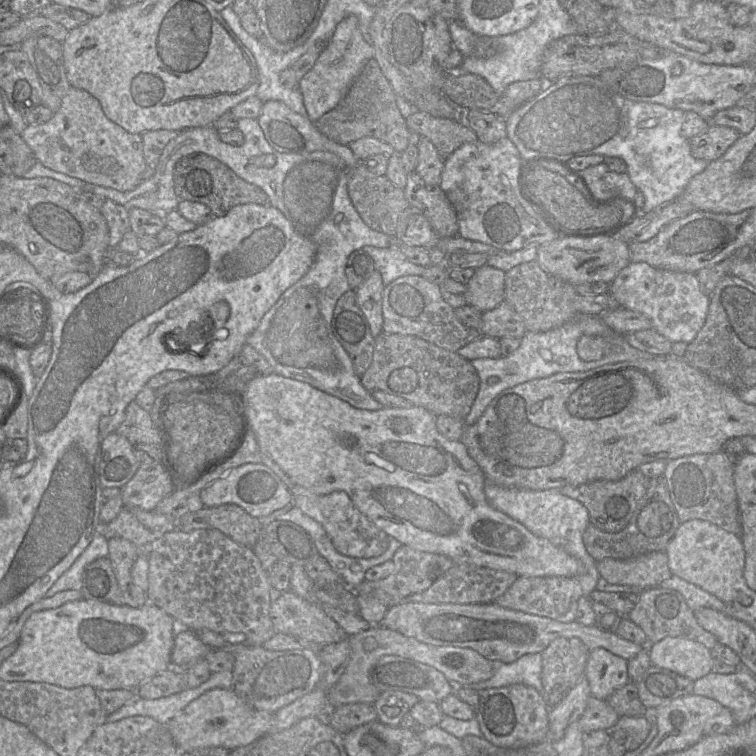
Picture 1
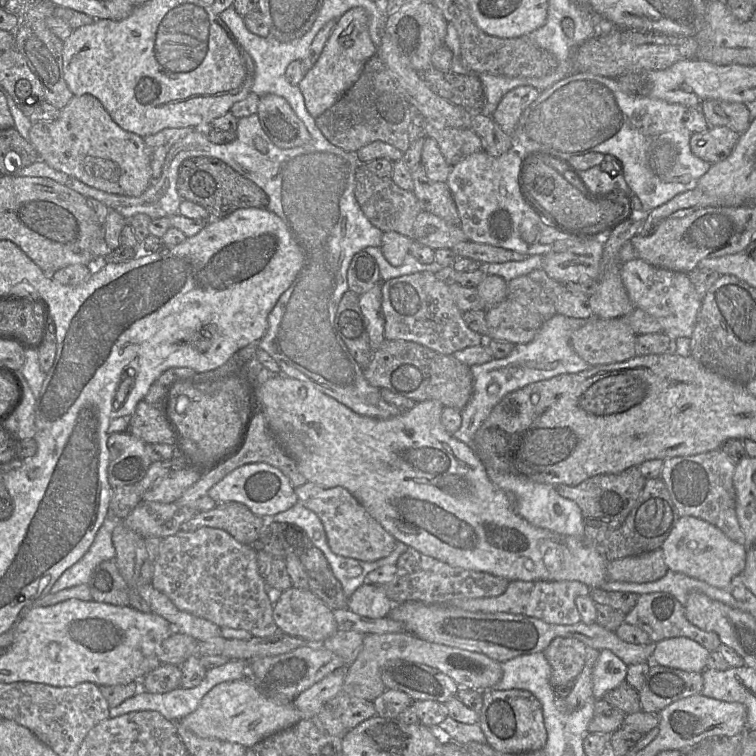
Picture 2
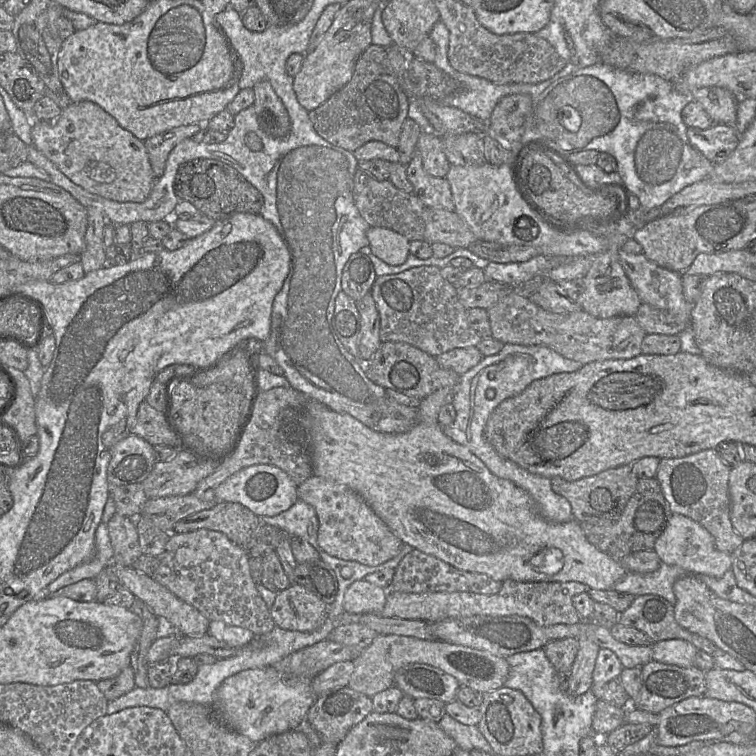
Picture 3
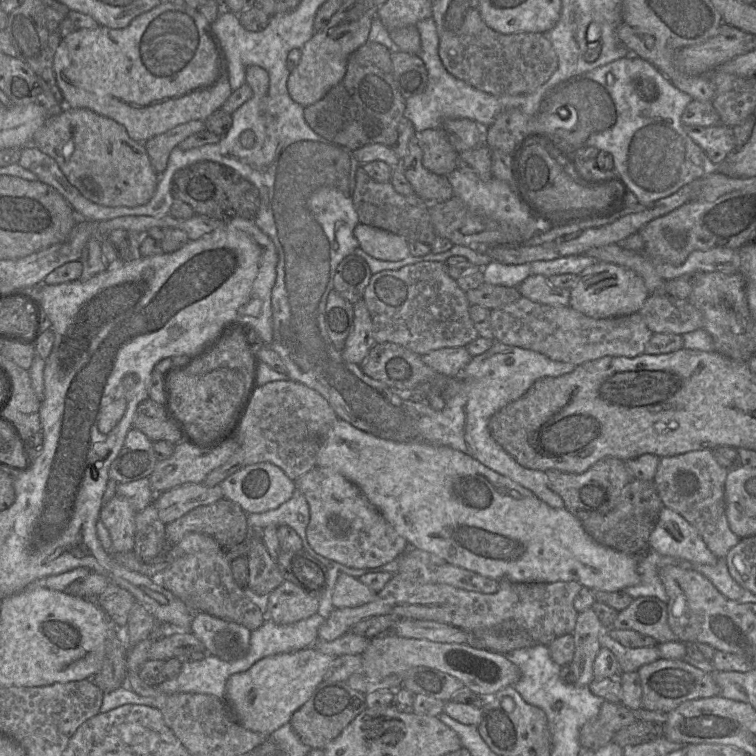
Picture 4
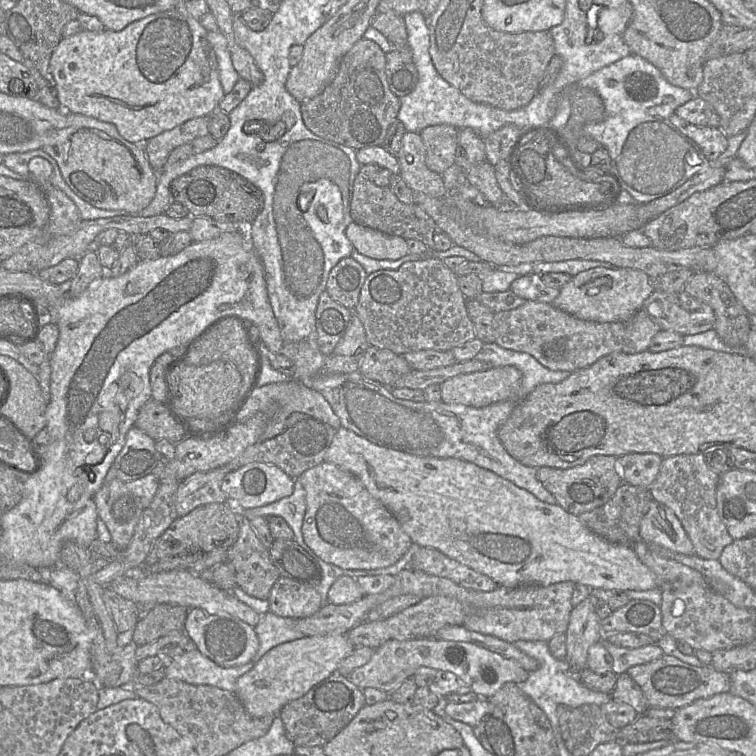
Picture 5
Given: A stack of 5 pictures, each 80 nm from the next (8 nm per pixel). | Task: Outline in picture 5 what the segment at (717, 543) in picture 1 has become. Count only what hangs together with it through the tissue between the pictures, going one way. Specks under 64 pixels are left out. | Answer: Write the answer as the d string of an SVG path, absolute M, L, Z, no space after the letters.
M651 500L640 522L640 538L685 555L694 555L694 547L681 522L666 505Z

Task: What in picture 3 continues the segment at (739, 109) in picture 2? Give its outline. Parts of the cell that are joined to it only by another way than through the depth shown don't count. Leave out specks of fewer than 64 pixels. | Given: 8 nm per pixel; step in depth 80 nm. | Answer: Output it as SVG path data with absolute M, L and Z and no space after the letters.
M711 86L696 88L689 96L702 105L714 123L732 126L735 124L739 101L730 91Z

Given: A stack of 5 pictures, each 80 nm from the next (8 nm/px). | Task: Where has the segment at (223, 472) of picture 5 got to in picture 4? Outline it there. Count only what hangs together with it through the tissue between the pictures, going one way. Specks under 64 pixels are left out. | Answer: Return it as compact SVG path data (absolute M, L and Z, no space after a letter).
M185 483L162 493L153 500L160 520L169 524L191 510L215 503L224 498L220 485L208 487L204 483Z

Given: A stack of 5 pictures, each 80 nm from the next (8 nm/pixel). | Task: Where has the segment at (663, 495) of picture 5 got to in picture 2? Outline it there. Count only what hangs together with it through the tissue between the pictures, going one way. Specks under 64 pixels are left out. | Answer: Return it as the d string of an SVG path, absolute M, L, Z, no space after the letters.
M720 449L663 460L660 478L664 481L679 517L693 516L719 528L730 540L744 544L744 533L736 516L733 486L734 464Z

